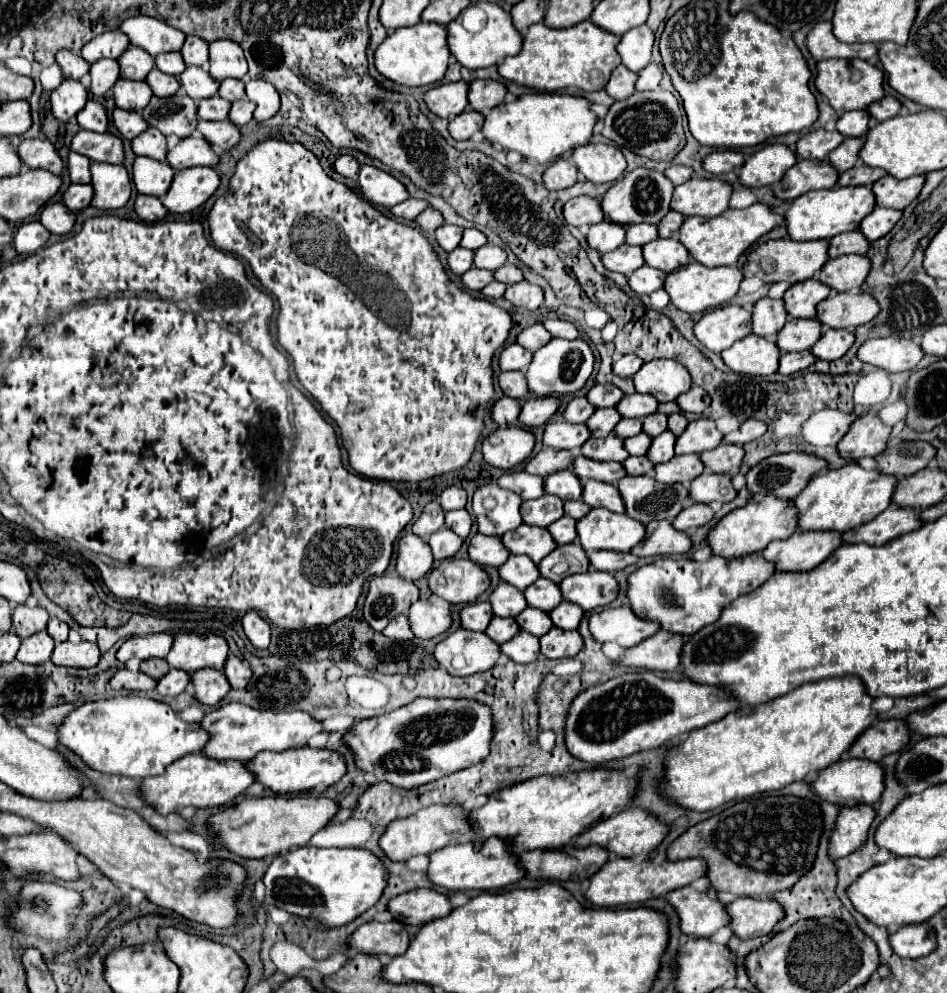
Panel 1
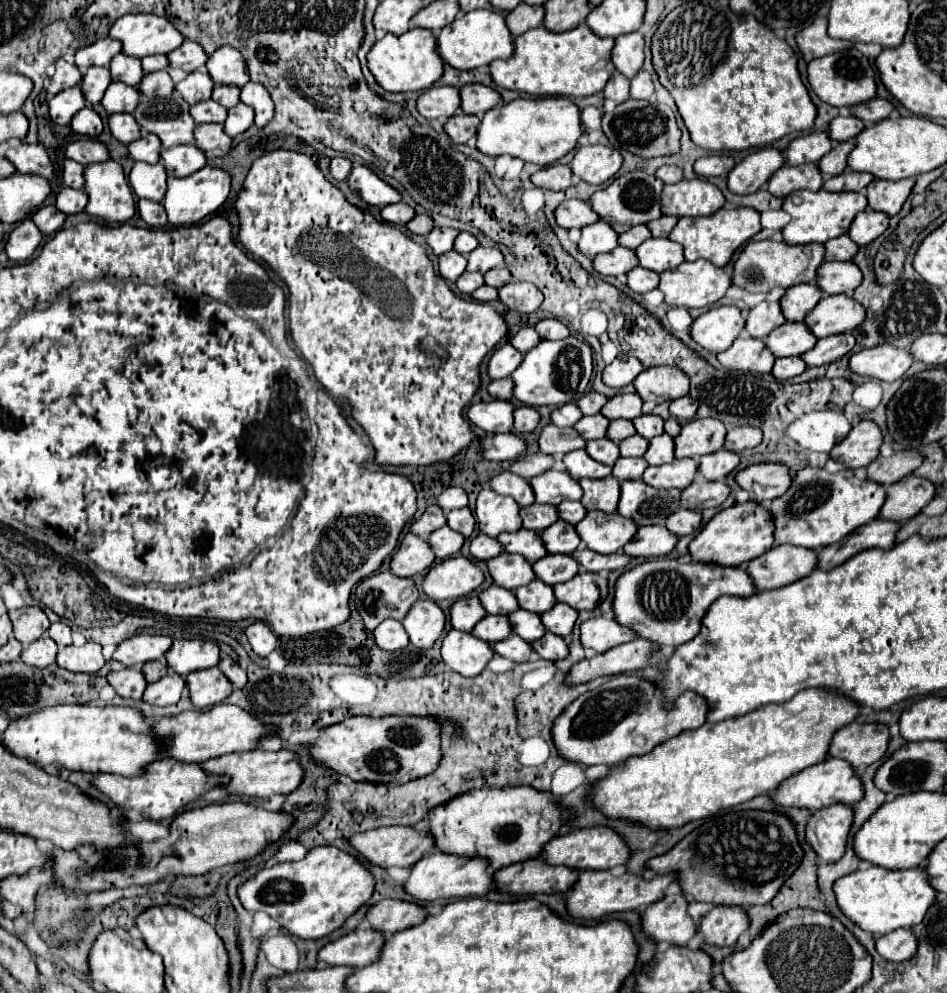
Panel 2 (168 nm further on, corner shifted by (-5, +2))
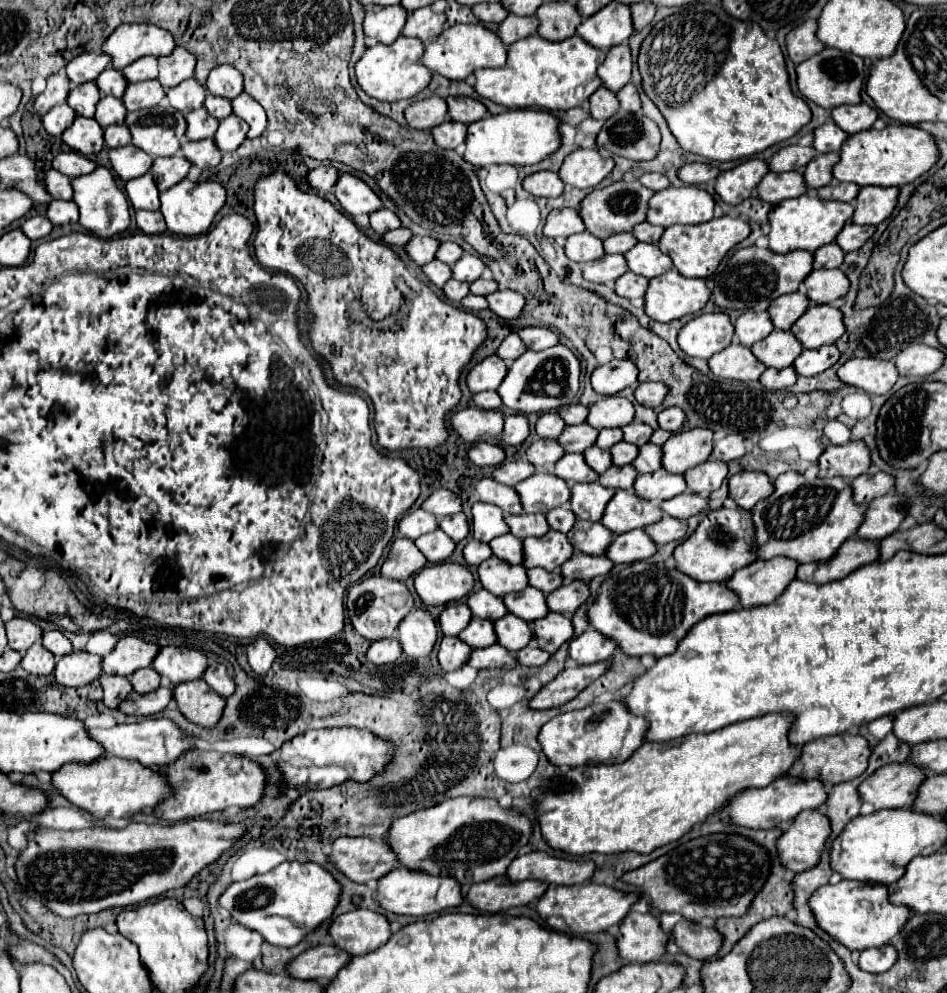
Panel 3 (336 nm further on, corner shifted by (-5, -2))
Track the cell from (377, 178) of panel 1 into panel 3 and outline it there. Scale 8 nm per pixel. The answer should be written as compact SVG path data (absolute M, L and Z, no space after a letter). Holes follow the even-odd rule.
M343 172L335 184L335 196L341 202L343 210L351 216L357 214L373 214L383 208L381 198L357 176Z

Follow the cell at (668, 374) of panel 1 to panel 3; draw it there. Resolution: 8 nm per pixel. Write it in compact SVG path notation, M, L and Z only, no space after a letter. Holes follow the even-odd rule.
M641 382L635 388L635 400L643 406L661 406L661 402L665 400L665 396L669 394L669 388L665 388L665 384L657 384L657 382Z

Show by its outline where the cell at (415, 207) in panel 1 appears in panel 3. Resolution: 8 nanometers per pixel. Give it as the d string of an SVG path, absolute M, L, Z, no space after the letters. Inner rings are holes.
M381 208L377 212L371 214L371 228L377 232L377 234L385 234L389 230L397 230L401 228L401 220L395 212L387 210L387 208Z

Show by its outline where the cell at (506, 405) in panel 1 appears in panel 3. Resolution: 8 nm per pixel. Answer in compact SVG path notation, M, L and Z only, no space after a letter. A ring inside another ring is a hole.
M465 408L451 422L457 434L467 442L499 442L503 432L503 414L499 410Z

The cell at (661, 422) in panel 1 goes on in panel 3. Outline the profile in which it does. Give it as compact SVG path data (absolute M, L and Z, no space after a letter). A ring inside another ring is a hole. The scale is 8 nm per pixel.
M631 422L627 426L623 426L623 434L625 434L625 442L631 442L631 444L637 444L637 446L643 446L649 442L649 436L653 434L653 428L645 422Z

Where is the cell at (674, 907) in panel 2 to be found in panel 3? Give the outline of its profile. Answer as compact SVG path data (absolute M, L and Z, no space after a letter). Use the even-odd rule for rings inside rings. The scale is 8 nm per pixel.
M629 912L617 934L619 956L625 962L657 962L667 952L671 934L659 924L655 912Z

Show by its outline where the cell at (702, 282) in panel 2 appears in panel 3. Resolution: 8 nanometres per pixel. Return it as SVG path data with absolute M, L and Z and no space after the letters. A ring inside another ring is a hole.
M673 268L649 282L645 312L657 322L669 322L699 312L709 298L711 290L705 278L687 278Z

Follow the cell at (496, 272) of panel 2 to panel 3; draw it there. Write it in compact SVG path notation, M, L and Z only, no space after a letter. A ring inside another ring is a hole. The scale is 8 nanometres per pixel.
M479 278L479 280L475 280L475 282L471 284L469 290L471 290L471 294L487 296L487 294L491 294L491 292L497 290L497 282L495 282L495 280L483 280L483 278Z

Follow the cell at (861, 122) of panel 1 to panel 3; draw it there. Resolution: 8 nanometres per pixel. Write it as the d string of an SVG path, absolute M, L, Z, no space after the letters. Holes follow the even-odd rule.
M833 120L825 122L823 126L819 126L815 132L815 140L813 146L817 152L839 152L843 142L847 140L847 132L837 128L837 124L833 124Z

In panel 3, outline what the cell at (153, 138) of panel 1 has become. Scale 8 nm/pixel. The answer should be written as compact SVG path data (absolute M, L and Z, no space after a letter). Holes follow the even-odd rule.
M133 144L109 150L109 160L113 164L115 174L125 182L131 178L143 176L145 172L151 170L151 164L153 164L153 158L147 152L133 148Z

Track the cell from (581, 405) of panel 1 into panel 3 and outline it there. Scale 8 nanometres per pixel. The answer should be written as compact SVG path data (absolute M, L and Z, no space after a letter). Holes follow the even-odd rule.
M547 412L543 416L539 416L535 432L539 438L557 438L561 436L561 432L565 430L565 420L561 420L559 412Z

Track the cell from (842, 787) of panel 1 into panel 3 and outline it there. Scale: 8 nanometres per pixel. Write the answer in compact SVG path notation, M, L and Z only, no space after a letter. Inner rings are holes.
M783 776L773 780L765 788L753 788L737 794L725 808L727 818L739 826L747 828L775 828L781 822L793 820L801 810L815 810L827 800L827 788L821 780L797 780L793 776Z

